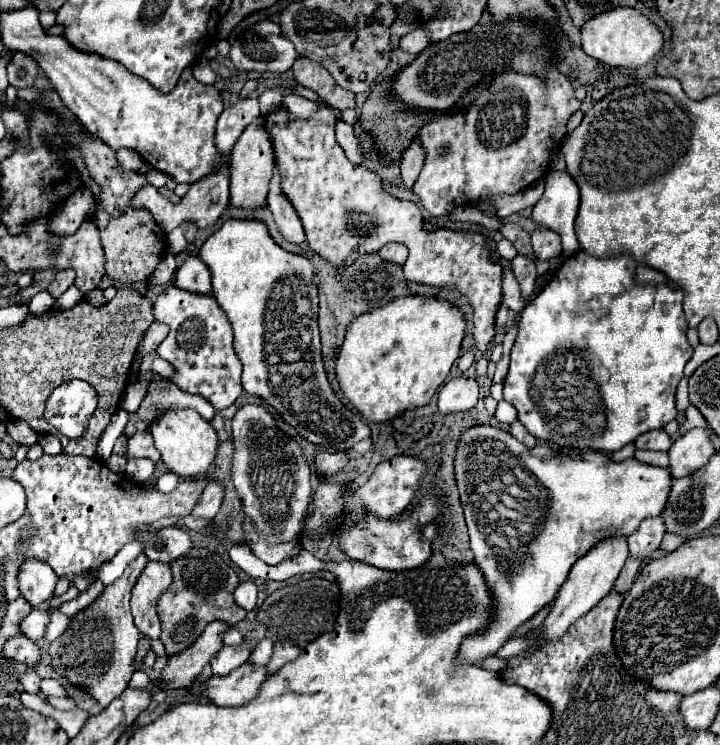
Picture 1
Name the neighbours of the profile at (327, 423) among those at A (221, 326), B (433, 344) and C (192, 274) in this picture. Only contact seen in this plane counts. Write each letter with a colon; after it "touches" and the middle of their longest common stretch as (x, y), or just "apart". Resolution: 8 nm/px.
A: touches (232, 338)
B: touches (361, 416)
C: touches (208, 272)

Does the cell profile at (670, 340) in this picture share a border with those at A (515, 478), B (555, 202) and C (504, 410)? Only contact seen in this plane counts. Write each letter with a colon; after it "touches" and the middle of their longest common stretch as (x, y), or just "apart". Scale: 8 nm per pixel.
A: touches (571, 449)
B: touches (572, 255)
C: touches (511, 405)

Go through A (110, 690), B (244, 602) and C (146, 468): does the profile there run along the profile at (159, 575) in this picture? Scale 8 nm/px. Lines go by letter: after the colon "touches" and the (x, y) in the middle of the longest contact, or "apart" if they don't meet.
A: touches (130, 599)
B: apart
C: apart

